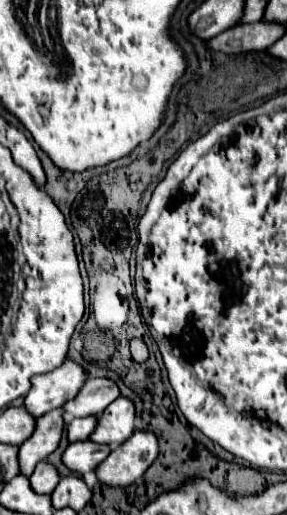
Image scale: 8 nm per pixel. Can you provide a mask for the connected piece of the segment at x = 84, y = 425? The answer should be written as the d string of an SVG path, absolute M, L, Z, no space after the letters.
M87 416L87 418L81 418L81 420L73 418L69 422L69 426L67 426L67 438L69 438L69 442L87 440L93 434L93 430L95 430L97 420L99 420L99 416Z

